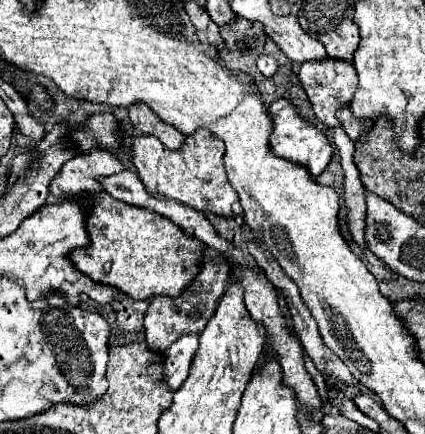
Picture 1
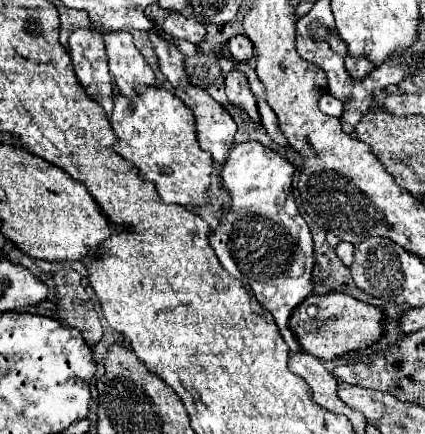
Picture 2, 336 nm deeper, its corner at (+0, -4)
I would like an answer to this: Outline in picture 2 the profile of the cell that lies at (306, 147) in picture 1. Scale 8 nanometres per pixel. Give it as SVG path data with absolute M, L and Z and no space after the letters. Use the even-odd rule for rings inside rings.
M259 142L237 144L221 170L223 186L233 196L233 206L231 212L223 216L219 228L211 230L211 246L223 268L249 286L257 300L275 316L287 346L293 354L299 354L301 346L297 334L289 330L289 318L313 292L311 270L315 266L315 256L309 226L295 204L291 188L293 174L295 164L277 150Z

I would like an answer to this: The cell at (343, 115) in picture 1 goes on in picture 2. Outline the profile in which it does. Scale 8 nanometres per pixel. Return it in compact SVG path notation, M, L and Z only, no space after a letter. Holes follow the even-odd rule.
M347 56L345 58L345 68L347 68L347 72L349 72L351 78L360 80L366 77L373 70L374 66L366 58L358 58L355 60L355 58Z

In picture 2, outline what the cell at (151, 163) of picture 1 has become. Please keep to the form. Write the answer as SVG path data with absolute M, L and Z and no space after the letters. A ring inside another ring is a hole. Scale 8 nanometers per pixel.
M165 88L143 90L139 98L123 98L117 94L111 114L111 126L119 142L113 146L125 160L139 168L143 180L157 184L163 202L183 206L205 206L209 202L207 190L211 186L213 160L199 148L195 118L181 98Z

